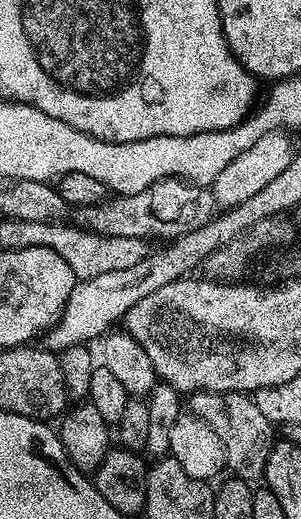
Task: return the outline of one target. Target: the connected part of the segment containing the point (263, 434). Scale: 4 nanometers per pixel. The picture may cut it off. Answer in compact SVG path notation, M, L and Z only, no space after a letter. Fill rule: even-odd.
M193 391L187 396L186 407L218 435L225 450L227 470L235 478L256 481L263 476L274 442L274 425L262 417L251 394L243 391Z

